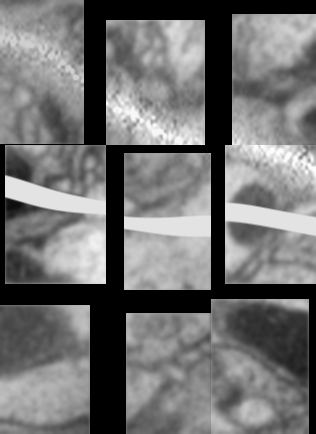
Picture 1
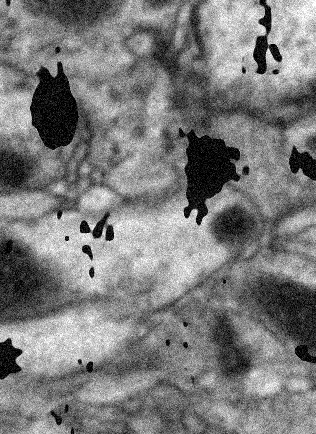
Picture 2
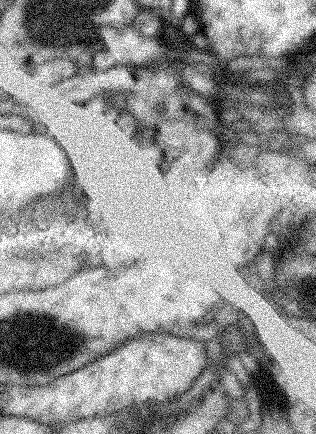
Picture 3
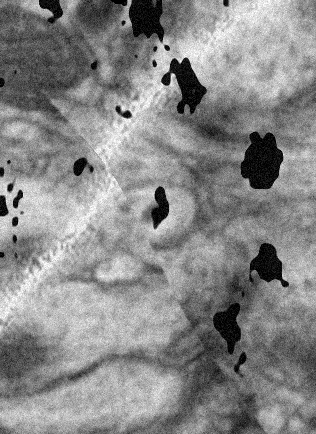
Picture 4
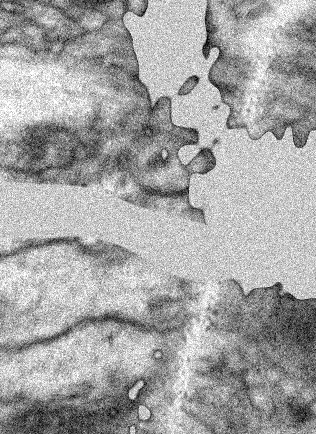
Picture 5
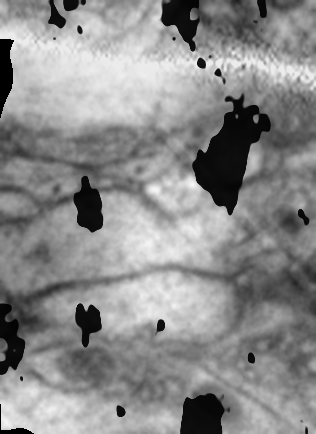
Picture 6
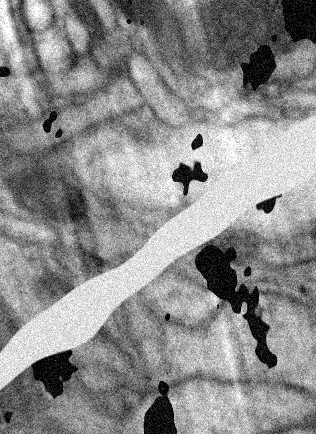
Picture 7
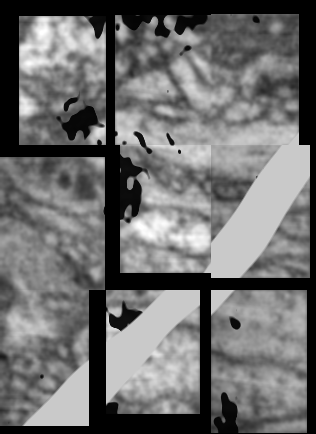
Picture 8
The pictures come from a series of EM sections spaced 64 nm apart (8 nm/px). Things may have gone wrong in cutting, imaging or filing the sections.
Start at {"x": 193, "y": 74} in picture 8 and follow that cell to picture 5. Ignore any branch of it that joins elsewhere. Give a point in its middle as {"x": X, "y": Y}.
{"x": 89, "y": 46}

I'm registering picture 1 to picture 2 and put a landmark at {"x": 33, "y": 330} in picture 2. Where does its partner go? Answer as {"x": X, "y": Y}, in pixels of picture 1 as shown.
{"x": 32, "y": 377}

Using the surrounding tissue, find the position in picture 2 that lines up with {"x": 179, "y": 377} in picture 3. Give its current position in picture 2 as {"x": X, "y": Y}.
{"x": 113, "y": 345}

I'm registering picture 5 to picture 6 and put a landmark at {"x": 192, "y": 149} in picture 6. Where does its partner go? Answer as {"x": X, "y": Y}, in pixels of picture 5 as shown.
{"x": 132, "y": 154}

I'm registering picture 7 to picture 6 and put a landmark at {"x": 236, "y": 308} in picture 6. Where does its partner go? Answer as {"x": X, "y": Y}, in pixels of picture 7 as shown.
{"x": 139, "y": 428}

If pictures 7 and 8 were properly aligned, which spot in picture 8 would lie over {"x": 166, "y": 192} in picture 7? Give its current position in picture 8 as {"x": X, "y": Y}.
{"x": 203, "y": 153}

